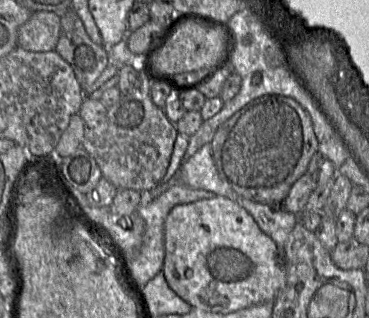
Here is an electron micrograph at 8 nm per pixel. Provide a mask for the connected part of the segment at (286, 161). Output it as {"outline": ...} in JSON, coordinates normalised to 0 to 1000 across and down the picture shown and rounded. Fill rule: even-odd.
{"outline":[[[759,299],[702,305],[599,390],[575,443],[575,494],[602,566],[659,623],[721,645],[764,645],[797,575],[821,553],[843,497],[862,478],[862,443],[835,352],[799,314]]]}

